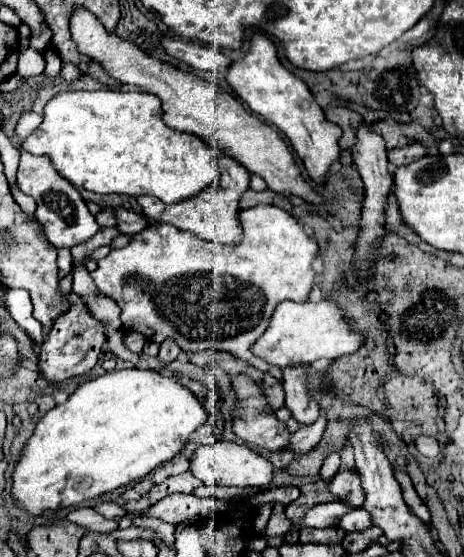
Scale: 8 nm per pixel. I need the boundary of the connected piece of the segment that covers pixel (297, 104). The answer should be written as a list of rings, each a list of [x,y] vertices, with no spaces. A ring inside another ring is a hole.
[[[252,34],[250,50],[246,52],[240,64],[228,66],[226,80],[232,86],[232,90],[238,94],[238,98],[244,100],[254,114],[274,124],[292,142],[310,178],[316,184],[322,184],[330,164],[336,162],[340,156],[338,138],[342,130],[324,118],[324,110],[318,106],[308,86],[278,62],[276,46],[272,44],[272,40],[266,38],[264,34]]]

